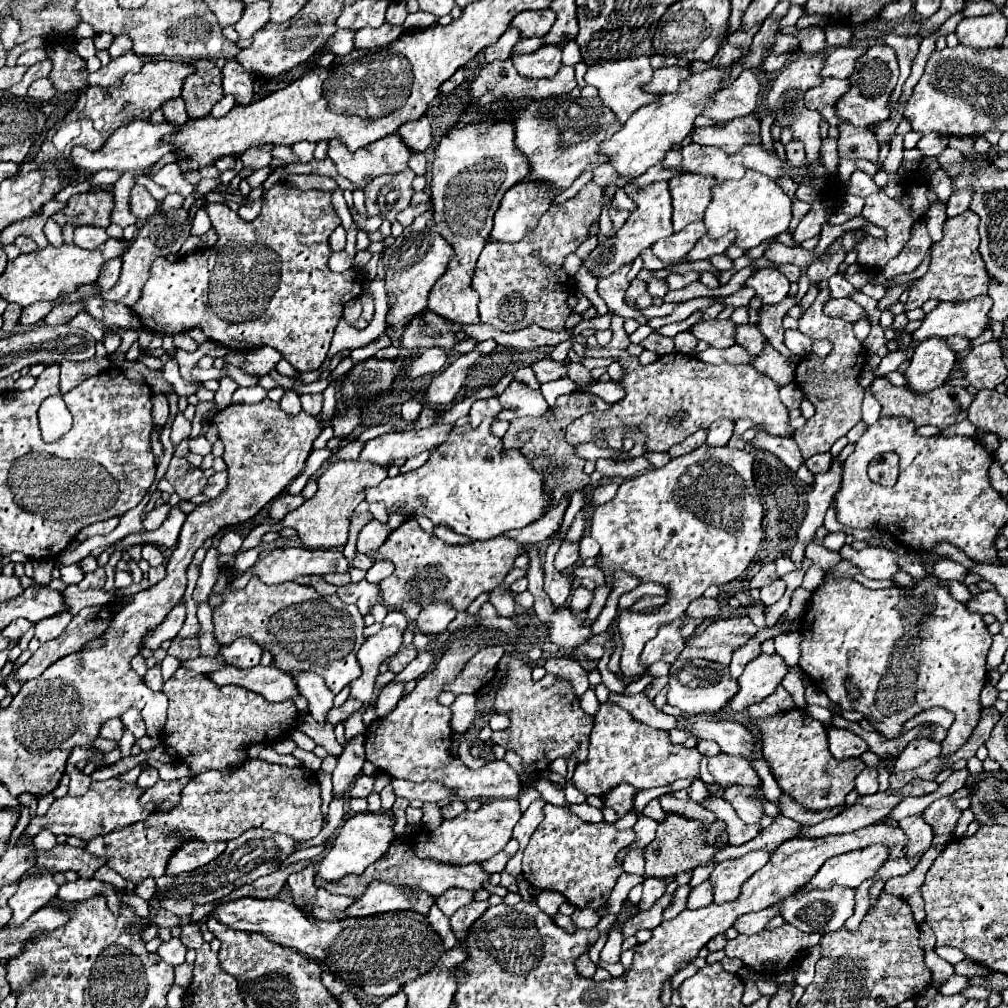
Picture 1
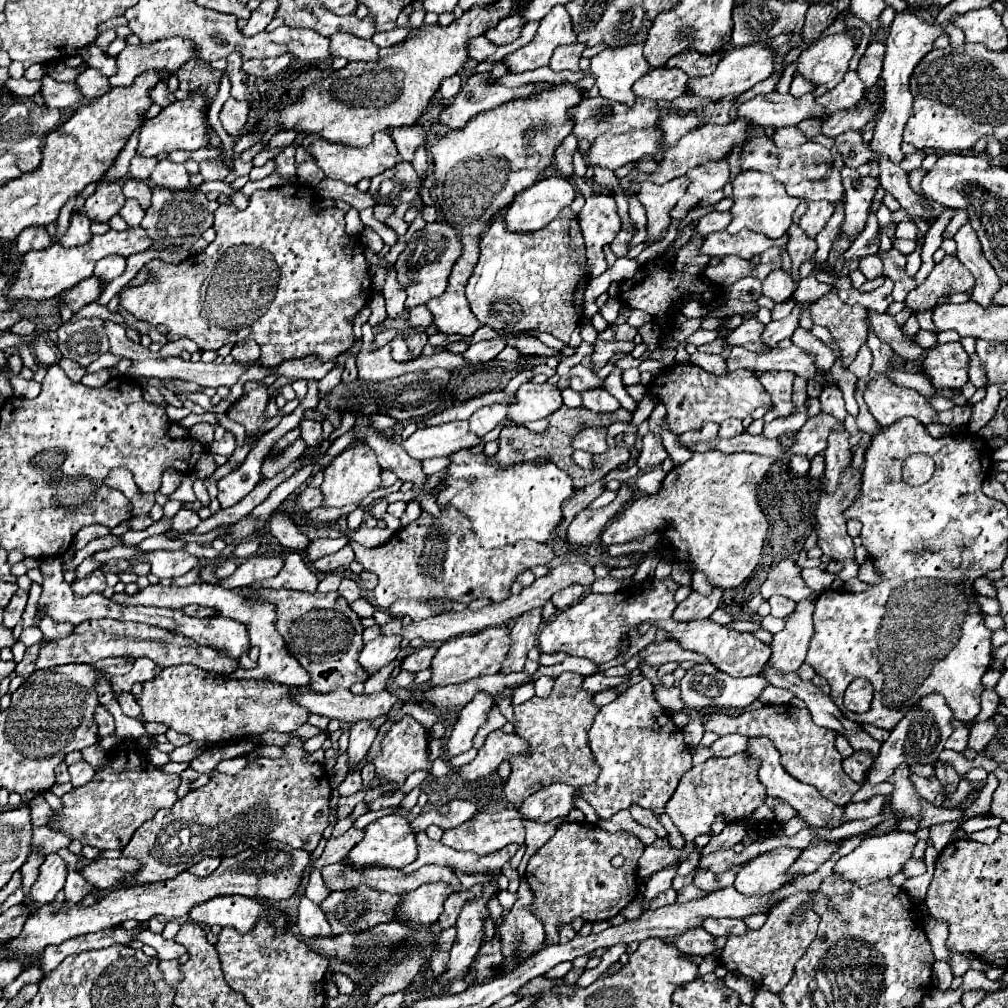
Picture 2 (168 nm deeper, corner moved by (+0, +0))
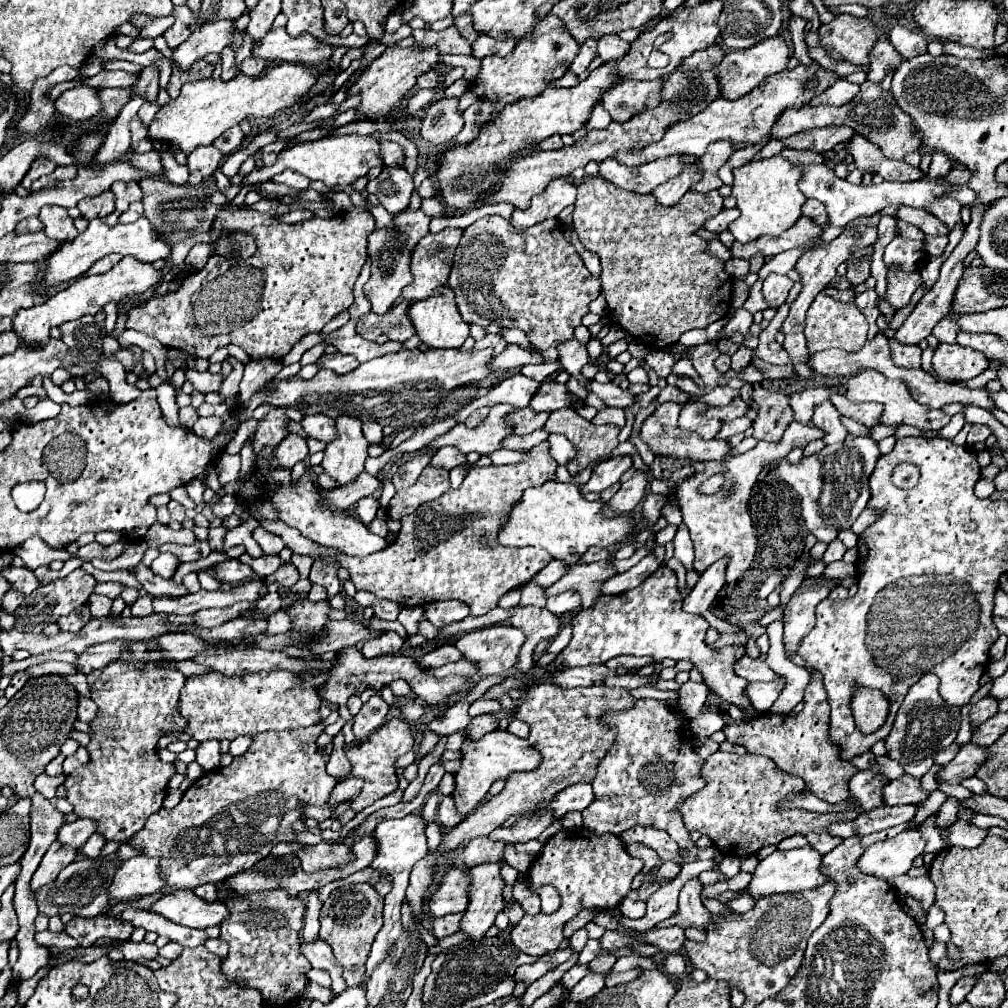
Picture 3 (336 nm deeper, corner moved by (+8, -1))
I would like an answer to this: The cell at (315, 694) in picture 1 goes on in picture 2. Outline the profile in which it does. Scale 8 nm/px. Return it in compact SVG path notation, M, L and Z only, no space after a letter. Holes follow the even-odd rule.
M157 584L157 586L147 586L147 588L139 590L139 594L135 594L135 596L127 596L125 592L123 594L115 594L113 600L119 602L119 604L129 604L131 602L131 606L139 606L141 604L141 606L159 606L159 608L183 608L183 606L189 606L189 604L211 606L211 608L219 610L221 616L237 620L237 622L243 622L247 626L247 630L249 630L251 646L257 646L261 650L257 668L238 668L235 672L228 675L228 678L257 680L269 678L269 680L279 682L279 684L309 686L309 674L289 654L289 650L285 646L285 640L281 638L281 634L275 628L275 606L269 600L255 600L255 602L251 602L251 600L245 600L245 598L237 596L235 592L225 590L223 586L215 586L215 584L191 584L191 586L185 586L185 588L179 588L179 586L165 588L165 586Z

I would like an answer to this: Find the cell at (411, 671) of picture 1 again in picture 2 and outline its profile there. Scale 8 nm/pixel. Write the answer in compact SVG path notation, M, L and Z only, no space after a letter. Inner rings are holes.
M495 626L495 628L481 630L477 634L465 634L465 636L457 636L453 640L447 640L439 648L437 656L433 658L433 664L431 664L433 678L429 680L429 684L431 686L461 684L461 682L467 682L471 678L497 674L501 670L505 654L509 652L509 646L511 646L511 636L509 636L509 628L505 628L505 626Z

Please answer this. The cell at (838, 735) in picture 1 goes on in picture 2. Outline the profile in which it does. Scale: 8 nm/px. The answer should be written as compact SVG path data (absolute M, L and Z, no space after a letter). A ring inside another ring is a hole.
M855 752L851 758L843 760L843 770L847 772L847 776L859 784L865 784L865 774L869 772L869 766L873 764L871 754L865 752Z

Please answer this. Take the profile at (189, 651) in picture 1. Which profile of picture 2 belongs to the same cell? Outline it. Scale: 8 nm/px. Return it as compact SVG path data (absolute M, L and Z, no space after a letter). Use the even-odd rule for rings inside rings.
M89 620L75 626L75 632L67 638L53 640L47 646L41 648L37 668L53 668L61 664L95 664L97 660L109 658L109 656L123 656L131 654L133 658L151 658L159 668L175 666L175 664L193 664L201 670L217 672L217 674L231 674L239 668L239 660L229 658L213 648L197 646L197 642L179 636L169 630L161 630L157 626L137 624L137 622L119 622L119 620Z

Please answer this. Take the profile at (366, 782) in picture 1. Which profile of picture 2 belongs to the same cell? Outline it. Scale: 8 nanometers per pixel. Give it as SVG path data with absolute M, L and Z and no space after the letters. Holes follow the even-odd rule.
M351 770L347 774L347 778L339 786L339 796L351 796L357 790L361 790L361 772L359 770Z

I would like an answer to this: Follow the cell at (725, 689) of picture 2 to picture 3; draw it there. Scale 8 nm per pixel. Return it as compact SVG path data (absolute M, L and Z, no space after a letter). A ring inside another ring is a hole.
M781 679L781 683L761 683L761 681L747 683L745 697L751 701L751 705L759 713L763 713L763 711L769 711L771 709L773 701L781 693L781 687L785 687L785 679Z

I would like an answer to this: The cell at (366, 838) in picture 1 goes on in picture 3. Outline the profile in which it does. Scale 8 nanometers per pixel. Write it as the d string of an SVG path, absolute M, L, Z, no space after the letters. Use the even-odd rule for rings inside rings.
M411 813L403 819L385 819L381 821L375 831L373 831L373 837L375 837L375 843L377 843L377 853L375 853L375 859L371 861L371 865L375 869L385 869L393 875L393 889L384 898L384 911L383 919L385 919L385 925L383 929L377 933L375 937L375 943L373 943L373 949L371 949L371 955L367 959L367 971L365 971L365 981L361 985L367 983L367 979L371 977L371 973L375 971L377 963L383 963L383 959L389 955L391 947L389 943L395 943L397 937L403 933L403 925L401 925L401 901L405 899L405 891L409 884L409 873L413 869L413 865L425 857L427 853L427 839L425 839L425 821L421 815L417 813Z

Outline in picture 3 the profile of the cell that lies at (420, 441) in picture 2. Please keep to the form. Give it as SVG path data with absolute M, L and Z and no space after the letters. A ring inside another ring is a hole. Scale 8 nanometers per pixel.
M493 405L489 415L477 427L467 429L465 423L457 423L453 429L449 429L447 433L433 439L425 449L437 451L445 445L451 445L451 447L459 449L459 453L463 453L463 455L467 455L471 451L477 451L481 455L491 453L491 451L499 449L501 439L511 433L503 421L503 417L511 411L513 411L511 405Z

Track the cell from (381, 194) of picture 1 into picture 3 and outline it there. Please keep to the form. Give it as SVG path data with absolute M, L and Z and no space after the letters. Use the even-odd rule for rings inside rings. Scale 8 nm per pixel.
M383 167L383 171L367 183L367 193L375 195L389 213L397 215L409 205L413 179L403 167Z

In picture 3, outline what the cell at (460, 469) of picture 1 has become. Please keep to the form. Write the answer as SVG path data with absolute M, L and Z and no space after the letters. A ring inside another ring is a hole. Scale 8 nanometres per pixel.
M545 481L539 487L531 487L523 491L521 499L513 503L505 525L499 531L497 541L501 545L525 547L525 545L539 545L547 549L553 559L563 561L565 565L573 565L581 559L587 547L597 545L609 549L611 545L625 541L633 533L633 523L629 515L619 517L603 517L601 515L603 503L591 503L581 497L579 487L575 483L561 483L561 481Z

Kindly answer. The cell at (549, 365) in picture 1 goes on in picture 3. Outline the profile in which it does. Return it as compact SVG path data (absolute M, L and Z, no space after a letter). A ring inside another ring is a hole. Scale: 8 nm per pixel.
M589 381L585 383L585 389L589 393L595 393L599 399L605 401L605 405L611 405L611 407L627 407L633 403L633 395L629 393L629 389L619 389L617 385L613 383L597 383L597 381Z

